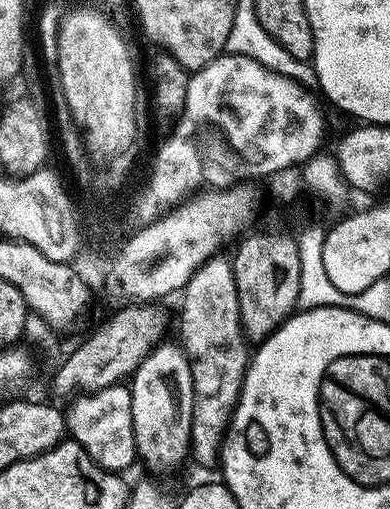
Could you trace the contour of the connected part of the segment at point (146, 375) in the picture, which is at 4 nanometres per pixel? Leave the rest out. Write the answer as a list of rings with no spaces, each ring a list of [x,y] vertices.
[[[179,345],[155,346],[130,376],[134,440],[139,461],[156,474],[168,474],[189,457],[194,408],[194,376],[192,364]]]

